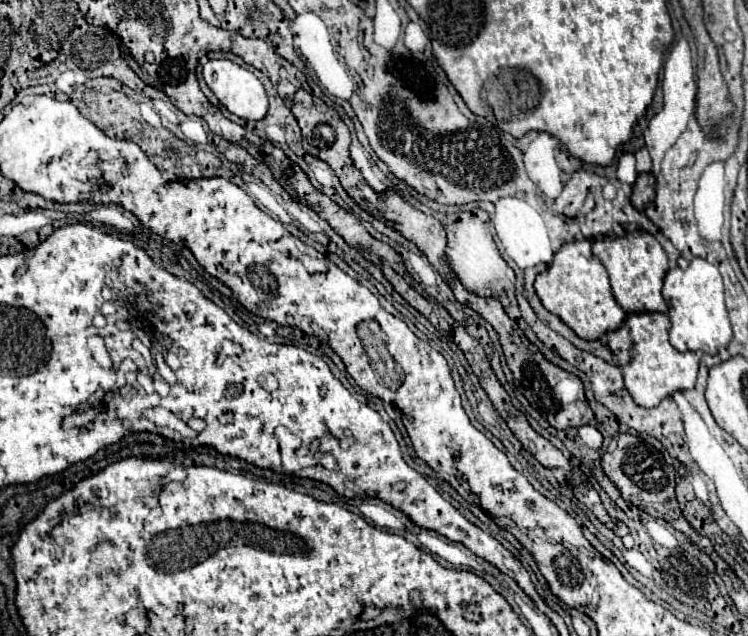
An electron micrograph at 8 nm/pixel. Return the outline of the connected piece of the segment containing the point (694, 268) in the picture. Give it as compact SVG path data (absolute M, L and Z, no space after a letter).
M694 258L688 268L672 268L664 278L662 296L668 302L668 318L672 322L670 328L670 344L678 352L704 352L718 354L720 348L726 348L732 342L732 328L724 306L724 288L722 276L718 268L702 258Z

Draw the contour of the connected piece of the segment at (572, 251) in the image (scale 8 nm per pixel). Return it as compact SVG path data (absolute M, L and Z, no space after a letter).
M590 240L566 242L554 254L548 270L536 276L534 288L544 308L556 314L584 340L598 340L602 334L618 330L626 318L626 312L618 306L610 290L606 268L590 250Z

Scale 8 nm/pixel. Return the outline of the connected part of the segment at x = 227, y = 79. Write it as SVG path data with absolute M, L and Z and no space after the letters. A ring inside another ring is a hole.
M210 60L204 66L204 80L224 108L244 120L262 120L268 110L268 96L260 80L230 60Z

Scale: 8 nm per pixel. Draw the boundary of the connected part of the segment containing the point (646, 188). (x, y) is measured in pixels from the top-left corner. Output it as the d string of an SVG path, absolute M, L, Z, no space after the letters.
M638 174L638 180L632 188L632 206L638 210L644 210L654 202L654 176L652 174Z

